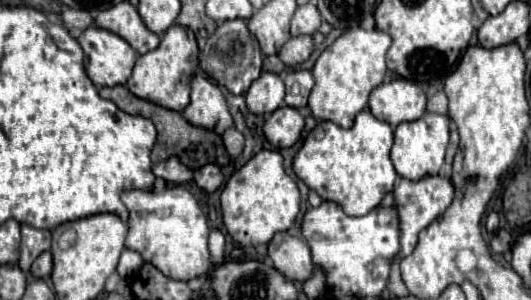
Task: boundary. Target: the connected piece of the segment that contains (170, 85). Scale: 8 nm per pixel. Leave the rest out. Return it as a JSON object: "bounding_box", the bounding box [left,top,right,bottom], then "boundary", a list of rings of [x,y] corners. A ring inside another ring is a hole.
{"bounding_box":[127,24,199,112],"boundary":[[[175,24],[165,32],[165,36],[161,38],[161,44],[155,50],[137,58],[133,74],[127,80],[127,88],[143,100],[149,100],[153,104],[159,104],[175,112],[183,112],[189,104],[189,88],[191,88],[191,78],[195,76],[197,64],[199,64],[199,50],[197,50],[193,32],[189,28]]]}

